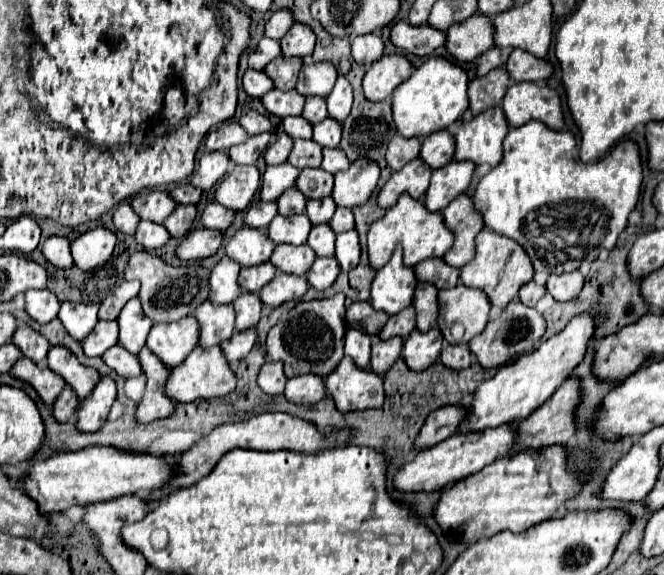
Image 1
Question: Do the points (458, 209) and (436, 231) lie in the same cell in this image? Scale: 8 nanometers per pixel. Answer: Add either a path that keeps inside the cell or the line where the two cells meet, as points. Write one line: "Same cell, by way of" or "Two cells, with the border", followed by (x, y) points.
Two cells, with the border (442, 212), (443, 218), (445, 219), (445, 224), (454, 232), (455, 237), (454, 244), (451, 246), (451, 248), (449, 248), (449, 251), (443, 257)

